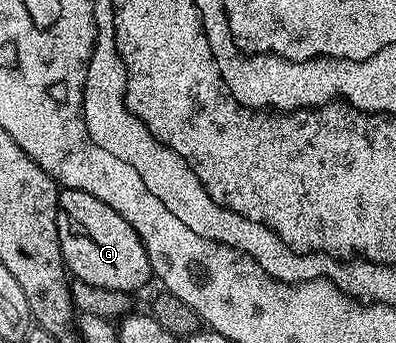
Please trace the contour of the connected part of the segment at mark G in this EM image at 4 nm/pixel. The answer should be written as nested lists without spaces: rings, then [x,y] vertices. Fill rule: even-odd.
[[[61,189],[57,195],[57,230],[65,268],[76,280],[128,294],[151,281],[153,268],[135,227],[119,211],[111,211],[103,199],[87,195],[87,191]]]

